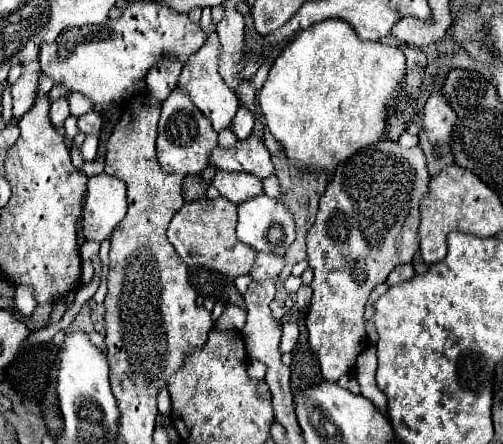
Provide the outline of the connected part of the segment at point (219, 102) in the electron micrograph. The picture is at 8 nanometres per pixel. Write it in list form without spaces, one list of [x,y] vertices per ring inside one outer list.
[[[213,29],[213,35],[209,37],[209,41],[187,59],[187,63],[179,75],[179,87],[191,95],[197,109],[213,123],[213,129],[227,129],[231,125],[231,121],[239,109],[239,99],[233,95],[233,91],[225,85],[225,81],[219,75],[219,38],[215,29]]]

